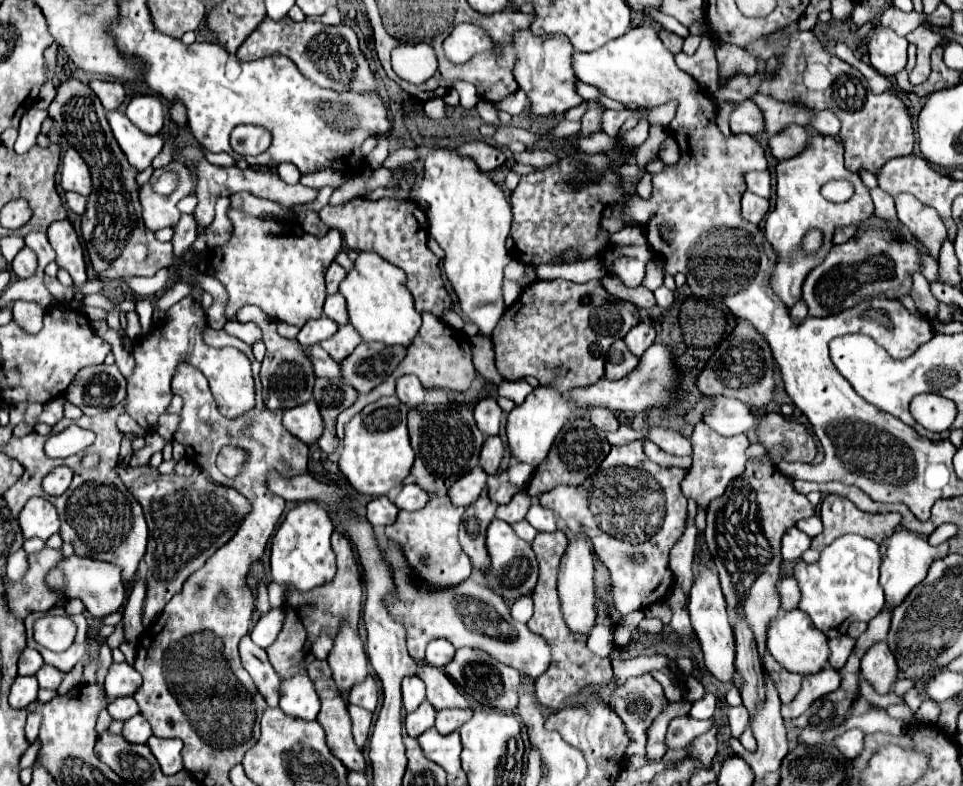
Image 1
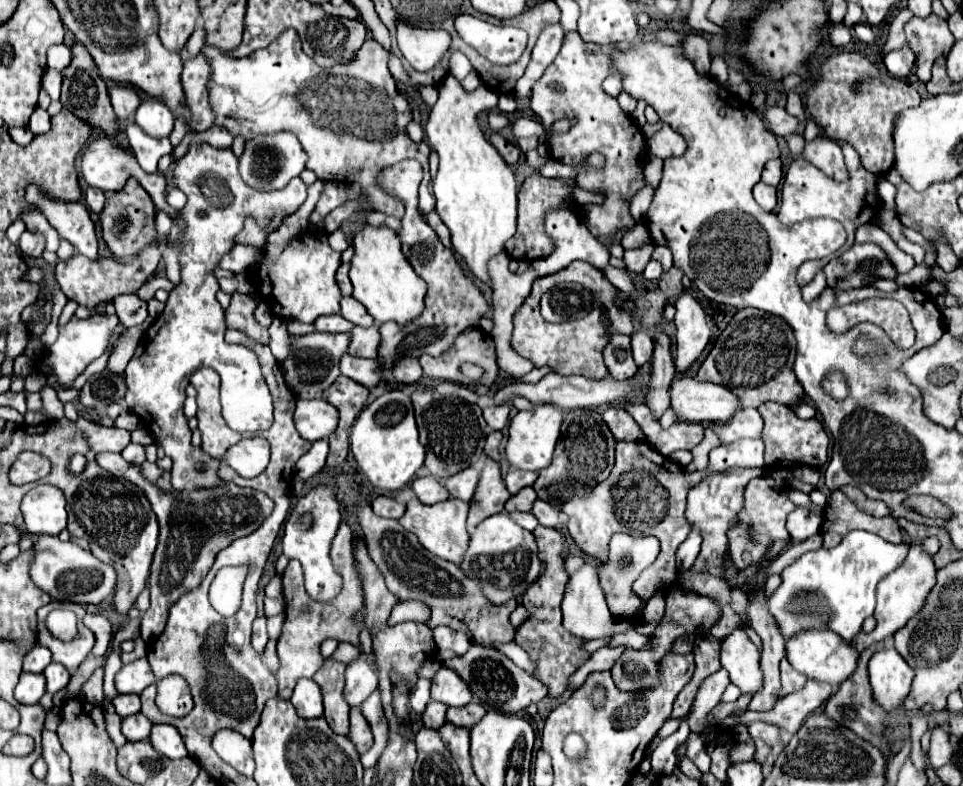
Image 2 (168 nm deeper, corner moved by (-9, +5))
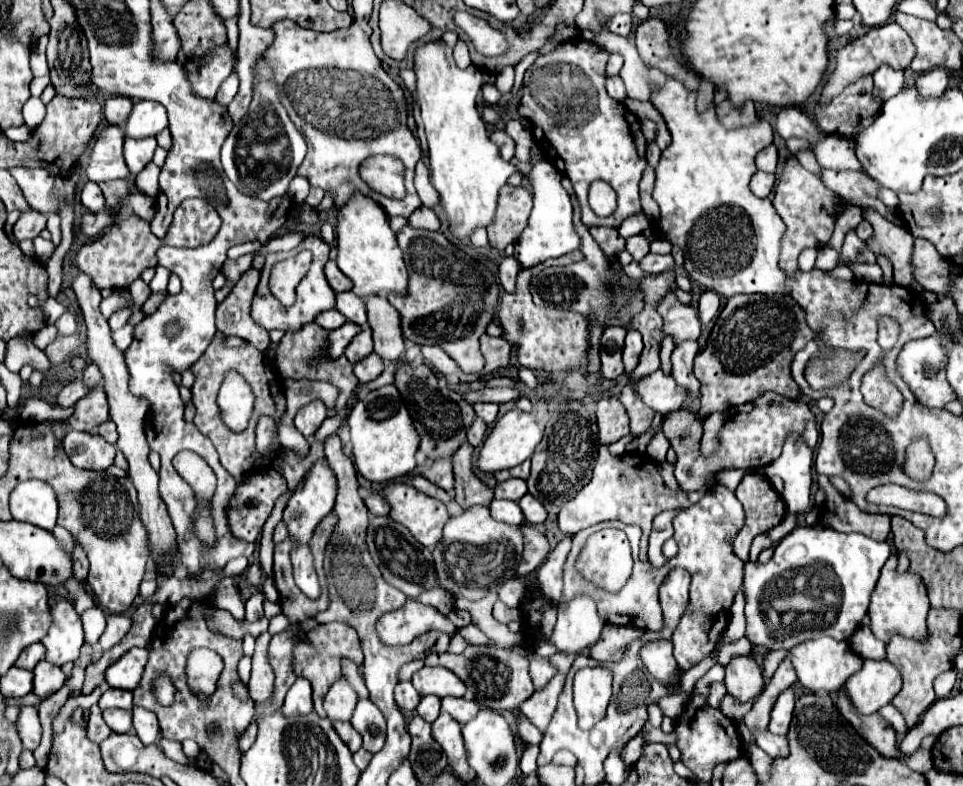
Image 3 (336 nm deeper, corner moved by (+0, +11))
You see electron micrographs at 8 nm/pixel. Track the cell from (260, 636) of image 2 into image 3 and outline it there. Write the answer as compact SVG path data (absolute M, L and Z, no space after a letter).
M262 591L250 595L250 599L246 601L246 619L248 621L258 621L264 615L262 601L264 601L264 593Z

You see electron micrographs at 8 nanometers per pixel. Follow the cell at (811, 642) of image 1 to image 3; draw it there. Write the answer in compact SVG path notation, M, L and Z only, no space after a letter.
M818 637L810 639L808 643L800 643L798 647L792 647L788 651L788 657L796 669L798 681L810 691L838 691L840 687L844 687L846 679L862 667L862 657L852 651L848 641L836 641L830 637Z

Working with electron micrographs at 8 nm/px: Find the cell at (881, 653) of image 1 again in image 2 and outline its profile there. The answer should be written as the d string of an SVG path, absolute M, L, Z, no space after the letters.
M885 647L877 651L869 661L869 683L873 699L887 711L895 711L909 695L913 683L913 669L893 649Z

